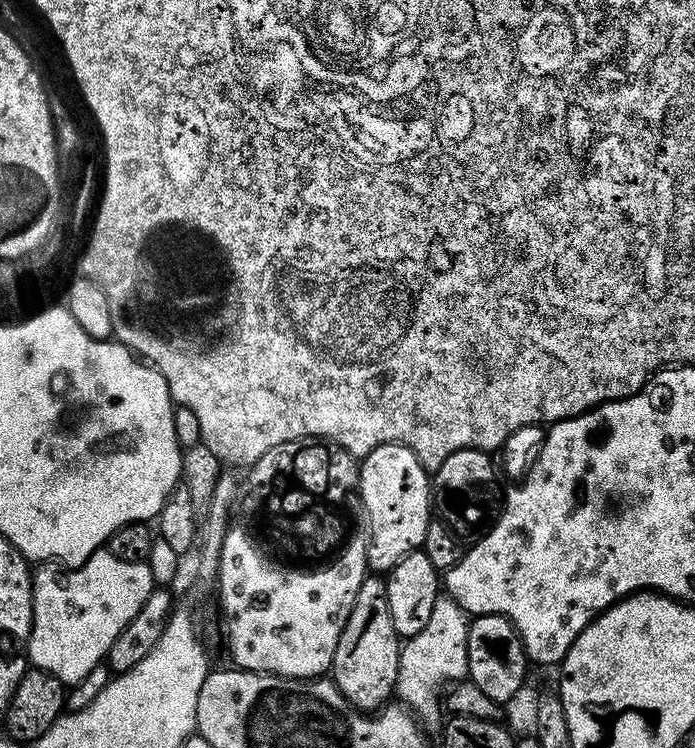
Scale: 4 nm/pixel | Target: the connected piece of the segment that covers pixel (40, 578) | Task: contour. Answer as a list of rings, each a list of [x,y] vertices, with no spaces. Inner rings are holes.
[[[107,550],[96,551],[85,564],[71,570],[52,562],[41,563],[32,574],[32,633],[26,638],[31,667],[54,674],[65,686],[82,682],[82,678],[107,657],[114,638],[118,638],[130,618],[142,610],[142,602],[150,598],[153,587],[147,562],[122,562],[122,558],[114,558]]]

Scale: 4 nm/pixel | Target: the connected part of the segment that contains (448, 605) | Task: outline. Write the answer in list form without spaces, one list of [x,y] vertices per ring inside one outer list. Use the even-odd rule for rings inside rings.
[[[442,594],[434,602],[434,610],[426,621],[426,630],[403,641],[395,695],[398,700],[400,696],[399,703],[425,725],[432,724],[439,718],[446,689],[463,681],[468,675],[469,623],[470,616],[464,611],[464,607],[451,596]]]

